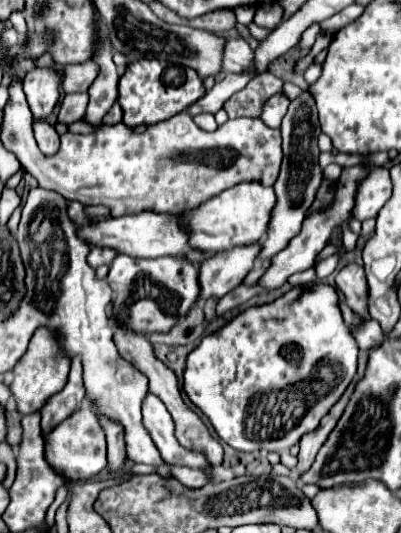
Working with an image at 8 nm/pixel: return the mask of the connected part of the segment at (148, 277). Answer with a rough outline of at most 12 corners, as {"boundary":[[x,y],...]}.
{"boundary":[[116,255],[110,313],[134,333],[168,333],[200,297],[184,255]]}

